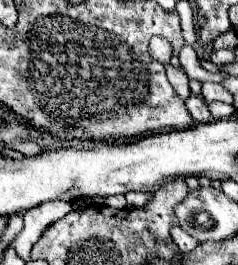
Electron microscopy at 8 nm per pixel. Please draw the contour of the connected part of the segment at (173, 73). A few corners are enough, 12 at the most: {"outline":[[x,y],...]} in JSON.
{"outline":[[167,64],[167,78],[181,98],[189,98],[189,78]]}

